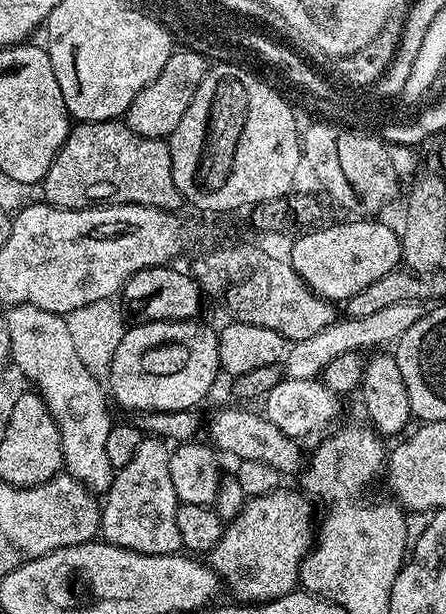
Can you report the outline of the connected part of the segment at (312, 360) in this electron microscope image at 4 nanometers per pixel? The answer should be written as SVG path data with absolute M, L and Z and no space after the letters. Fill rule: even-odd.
M397 301L388 303L381 311L376 311L372 315L363 317L346 317L345 319L336 319L312 339L300 339L289 346L288 352L284 358L284 373L286 377L292 379L315 379L336 359L336 355L345 353L356 353L359 351L373 350L375 347L382 347L385 341L396 343L416 323L421 319L424 309L416 301ZM373 345L378 345L374 346Z

